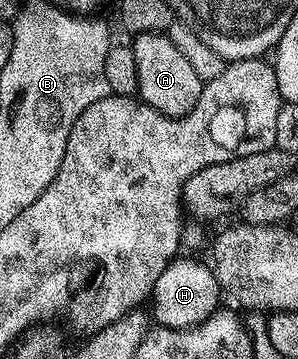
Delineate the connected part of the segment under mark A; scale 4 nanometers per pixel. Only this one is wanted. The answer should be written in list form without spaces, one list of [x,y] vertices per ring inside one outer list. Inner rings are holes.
[[[140,32],[133,37],[136,54],[136,75],[140,77],[138,96],[143,104],[152,106],[165,116],[187,116],[202,93],[203,81],[196,69],[176,50],[176,42],[166,32]]]

